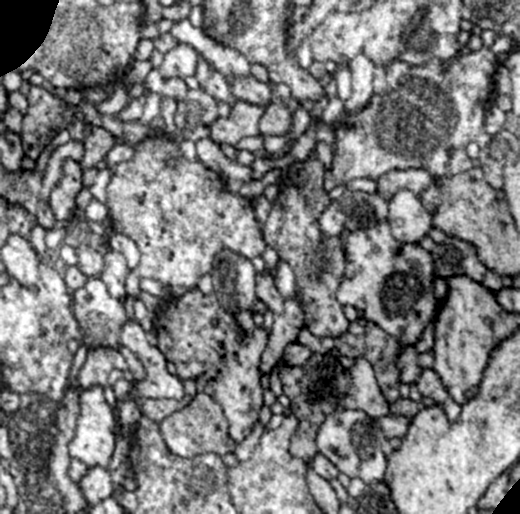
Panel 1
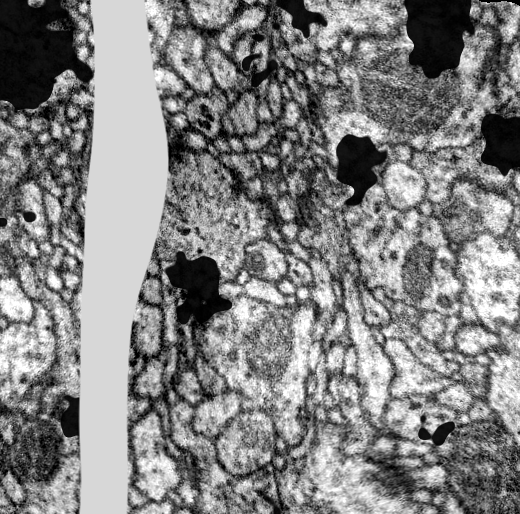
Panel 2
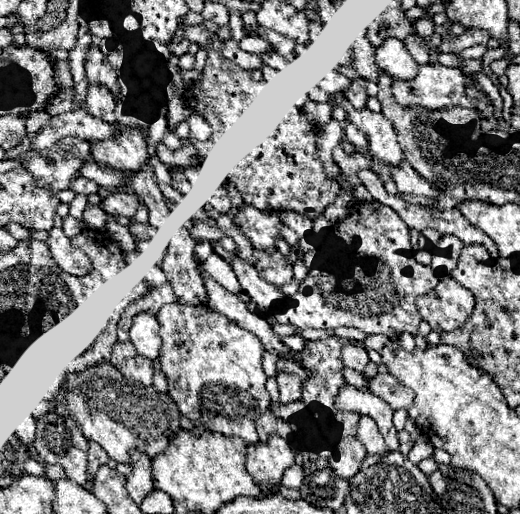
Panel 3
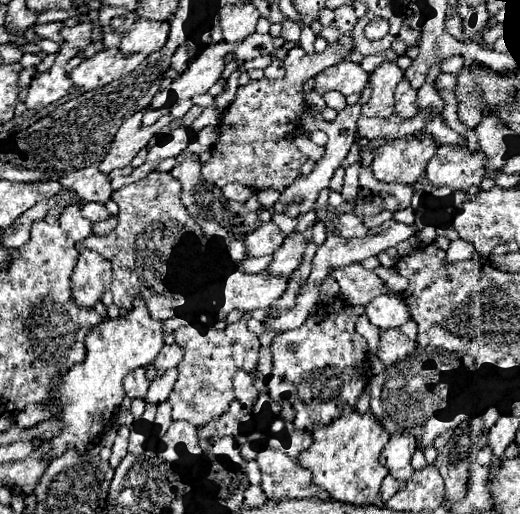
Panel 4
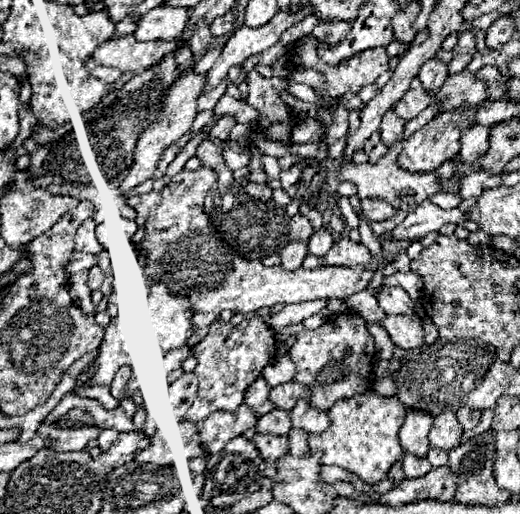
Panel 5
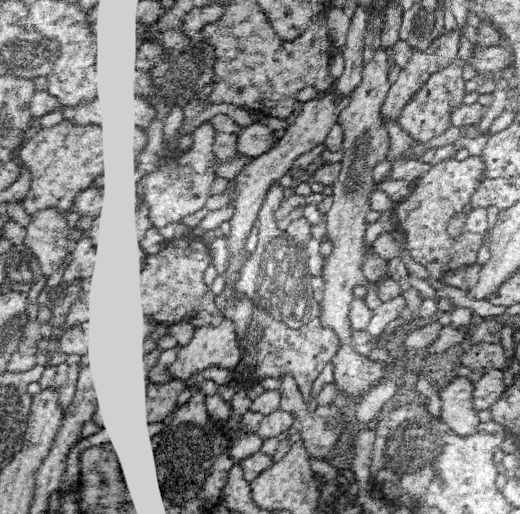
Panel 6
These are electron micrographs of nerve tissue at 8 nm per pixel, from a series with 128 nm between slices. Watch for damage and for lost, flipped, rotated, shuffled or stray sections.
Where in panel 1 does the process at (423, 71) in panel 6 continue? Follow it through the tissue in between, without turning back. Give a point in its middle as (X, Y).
(242, 122)

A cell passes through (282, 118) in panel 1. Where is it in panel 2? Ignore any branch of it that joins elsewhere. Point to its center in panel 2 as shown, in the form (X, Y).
(276, 100)

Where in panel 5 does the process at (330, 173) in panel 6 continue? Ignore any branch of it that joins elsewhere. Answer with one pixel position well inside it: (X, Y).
(374, 210)

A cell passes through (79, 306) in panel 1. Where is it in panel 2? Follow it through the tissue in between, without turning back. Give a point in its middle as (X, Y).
(146, 322)

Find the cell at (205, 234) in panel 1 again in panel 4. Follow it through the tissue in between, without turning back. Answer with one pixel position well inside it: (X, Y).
(256, 151)

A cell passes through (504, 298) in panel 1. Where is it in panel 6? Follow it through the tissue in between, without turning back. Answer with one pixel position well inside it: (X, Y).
(42, 103)

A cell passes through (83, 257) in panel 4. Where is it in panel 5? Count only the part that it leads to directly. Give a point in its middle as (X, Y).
(95, 278)

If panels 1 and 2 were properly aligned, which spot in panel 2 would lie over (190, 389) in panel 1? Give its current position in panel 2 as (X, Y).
(239, 404)

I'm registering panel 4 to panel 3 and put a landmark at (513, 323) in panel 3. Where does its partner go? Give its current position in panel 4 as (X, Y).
(20, 305)

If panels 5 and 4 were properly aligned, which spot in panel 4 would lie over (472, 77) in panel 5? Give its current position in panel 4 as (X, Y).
(445, 84)

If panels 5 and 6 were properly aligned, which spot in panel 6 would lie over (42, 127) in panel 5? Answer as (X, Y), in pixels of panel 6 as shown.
(375, 481)

